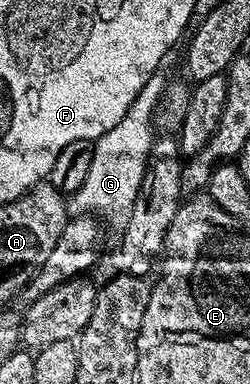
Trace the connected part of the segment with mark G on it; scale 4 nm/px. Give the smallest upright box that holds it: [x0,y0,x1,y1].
[67,71,167,218]

